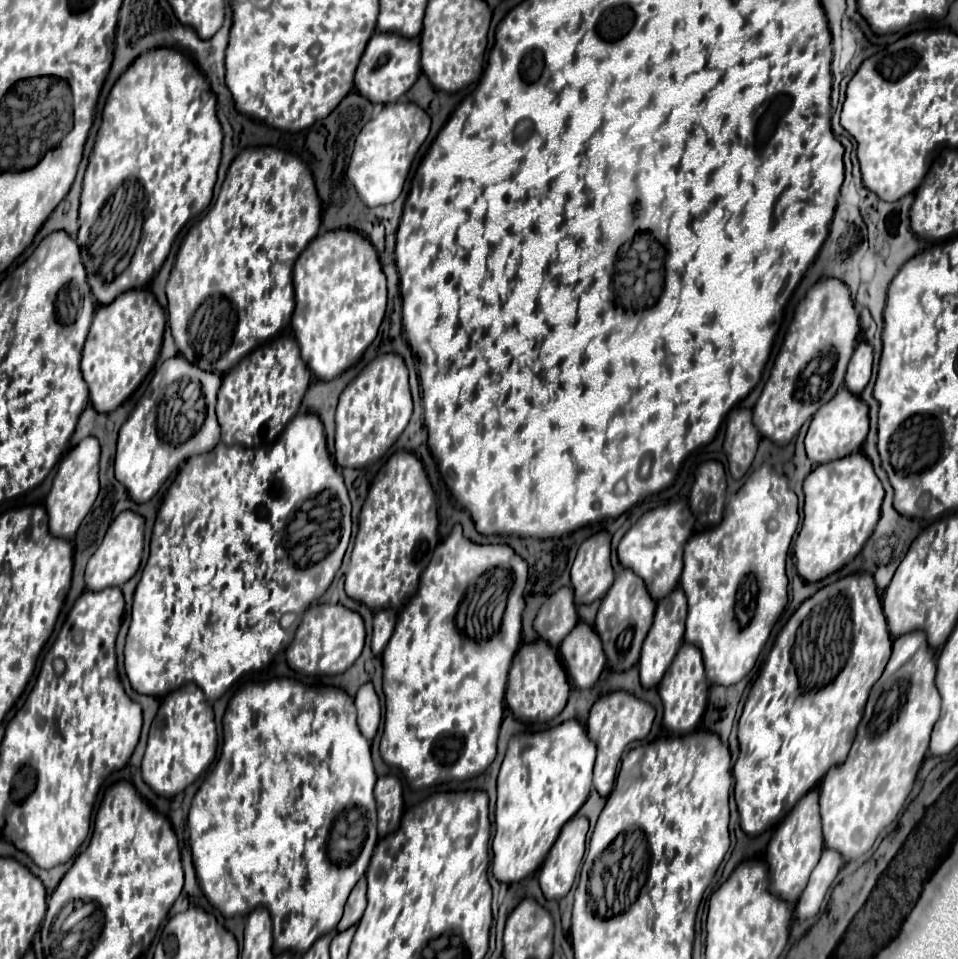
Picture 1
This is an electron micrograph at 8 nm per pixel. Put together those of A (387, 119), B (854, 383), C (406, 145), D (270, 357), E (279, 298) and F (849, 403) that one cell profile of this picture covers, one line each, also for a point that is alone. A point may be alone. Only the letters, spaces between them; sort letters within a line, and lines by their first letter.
A C
B
D
E
F

